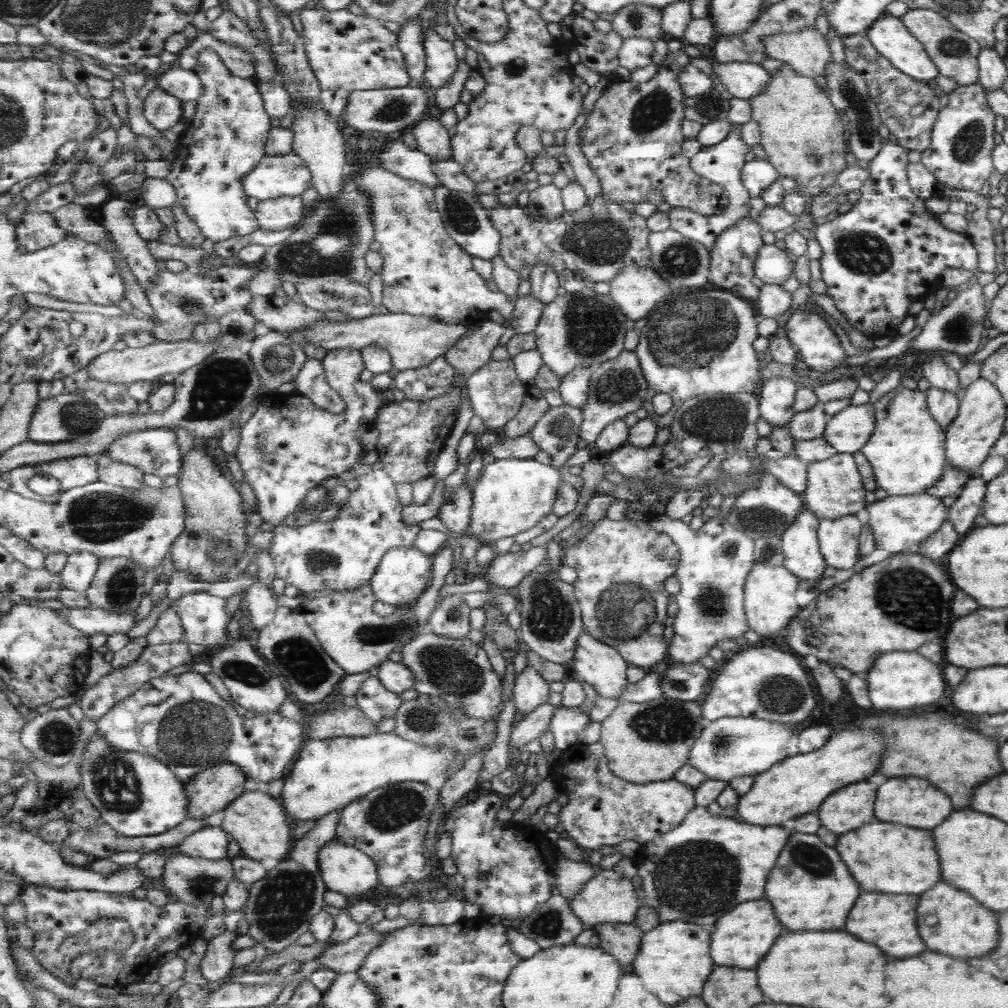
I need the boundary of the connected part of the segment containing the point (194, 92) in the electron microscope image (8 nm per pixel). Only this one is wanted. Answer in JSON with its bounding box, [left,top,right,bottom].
[156,67,205,101]

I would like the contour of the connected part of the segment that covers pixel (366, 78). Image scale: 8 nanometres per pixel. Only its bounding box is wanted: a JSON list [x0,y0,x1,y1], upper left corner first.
[300,9,412,122]

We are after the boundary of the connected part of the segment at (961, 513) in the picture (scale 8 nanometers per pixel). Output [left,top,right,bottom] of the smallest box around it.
[946,475,985,534]

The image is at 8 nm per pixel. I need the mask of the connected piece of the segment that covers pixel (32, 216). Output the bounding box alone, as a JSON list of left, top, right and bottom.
[17,212,68,252]

